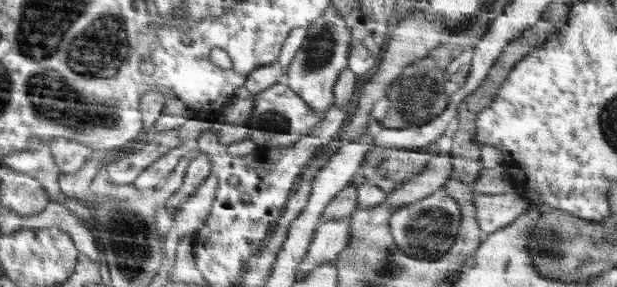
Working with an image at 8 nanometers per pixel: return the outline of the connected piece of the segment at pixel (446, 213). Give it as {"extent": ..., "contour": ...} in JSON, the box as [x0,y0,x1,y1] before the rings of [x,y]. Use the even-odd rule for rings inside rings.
{"extent":[390,189,461,260],"contour":[[[444,189],[418,202],[411,202],[407,207],[398,207],[390,219],[390,231],[395,243],[407,255],[415,259],[436,260],[447,254],[454,242],[457,241],[458,227],[461,223],[461,211],[457,200],[446,194]]]}

